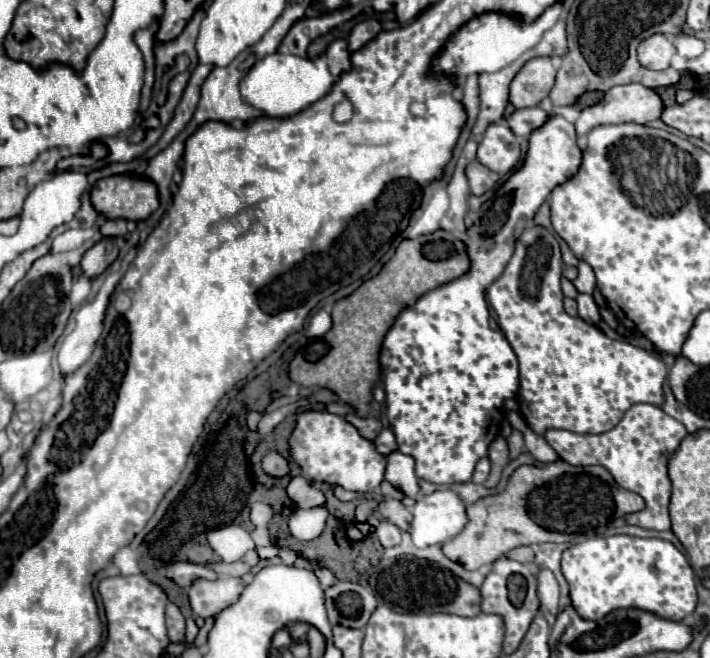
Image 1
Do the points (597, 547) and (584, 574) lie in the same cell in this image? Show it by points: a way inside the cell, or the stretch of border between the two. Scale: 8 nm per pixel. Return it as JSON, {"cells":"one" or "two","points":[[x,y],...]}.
{"cells":"one","points":[[587,554],[590,576]]}

